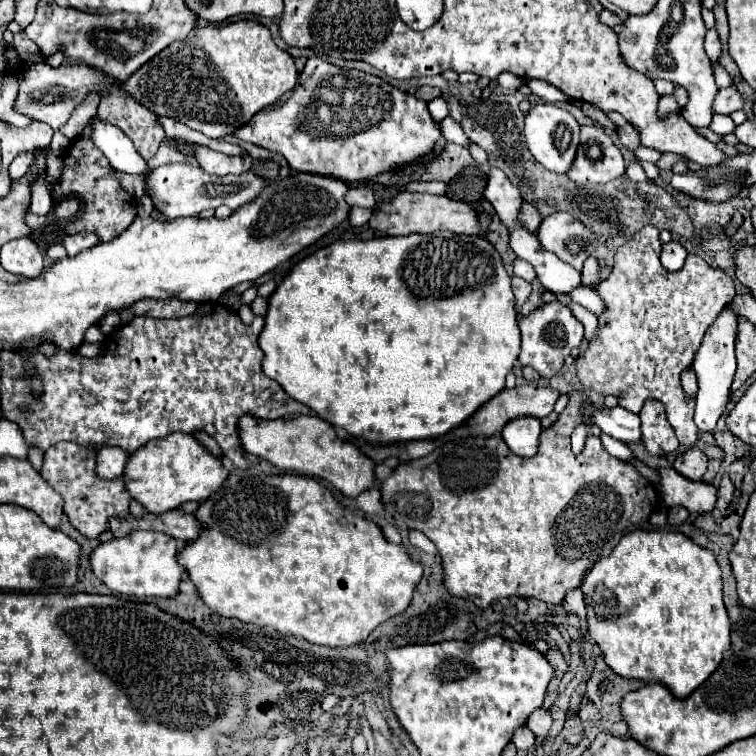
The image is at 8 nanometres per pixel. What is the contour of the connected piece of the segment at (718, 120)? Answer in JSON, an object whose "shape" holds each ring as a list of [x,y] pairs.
{"shape":[[[715,114],[715,116],[713,116],[713,122],[709,124],[709,128],[711,128],[715,134],[723,136],[723,134],[733,132],[733,130],[735,130],[735,124],[733,124],[733,120],[731,120],[729,116],[719,116],[719,114]]]}

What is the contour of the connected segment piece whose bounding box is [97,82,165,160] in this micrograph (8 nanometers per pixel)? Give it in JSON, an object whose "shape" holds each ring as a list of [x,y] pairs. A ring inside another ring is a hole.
{"shape":[[[113,82],[111,88],[101,94],[97,116],[123,128],[123,132],[133,140],[137,152],[145,160],[157,152],[159,144],[165,138],[165,132],[157,124],[155,114],[145,106],[133,102],[129,94],[121,94],[121,86],[117,82]]]}

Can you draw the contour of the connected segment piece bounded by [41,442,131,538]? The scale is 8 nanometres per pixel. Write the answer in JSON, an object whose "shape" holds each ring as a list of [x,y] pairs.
{"shape":[[[59,442],[57,446],[51,446],[45,452],[41,476],[49,482],[53,490],[57,490],[63,496],[63,510],[69,516],[69,522],[87,538],[97,538],[99,534],[103,534],[111,518],[129,516],[131,498],[125,490],[123,480],[99,480],[95,474],[95,454],[91,450],[75,446],[73,442]]]}

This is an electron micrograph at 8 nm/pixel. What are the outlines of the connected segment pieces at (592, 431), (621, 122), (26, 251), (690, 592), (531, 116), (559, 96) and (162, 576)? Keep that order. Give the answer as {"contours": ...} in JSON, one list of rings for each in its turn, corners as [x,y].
{"contours":[[[[581,424],[575,428],[571,435],[571,447],[575,454],[581,453],[584,448],[585,440],[588,435],[600,436],[601,429],[594,425],[588,426]]],[[[609,112],[607,118],[613,120],[613,122],[619,126],[621,142],[623,142],[629,150],[635,150],[635,148],[641,146],[641,144],[639,144],[639,134],[637,134],[637,130],[635,130],[635,128],[633,128],[621,114],[617,114],[617,112]]],[[[17,238],[1,248],[1,266],[19,276],[39,276],[43,270],[43,254],[31,238]]],[[[629,532],[583,580],[581,590],[587,604],[589,636],[599,644],[607,666],[615,674],[645,682],[661,682],[675,698],[683,700],[717,670],[723,654],[731,648],[731,622],[721,588],[721,568],[711,550],[697,546],[681,532]]],[[[555,104],[533,106],[529,114],[525,116],[525,138],[527,138],[529,152],[545,168],[559,172],[559,174],[567,174],[579,148],[579,128],[581,128],[579,122],[567,110]]],[[[537,78],[527,80],[527,86],[533,90],[535,96],[539,96],[539,98],[543,98],[547,102],[565,102],[567,100],[567,96],[559,88],[555,88],[553,84],[549,84],[545,80],[537,80]]],[[[137,530],[125,538],[115,538],[101,544],[91,554],[91,566],[99,580],[115,594],[135,598],[173,598],[179,594],[185,568],[177,562],[177,540],[157,531]]]]}

